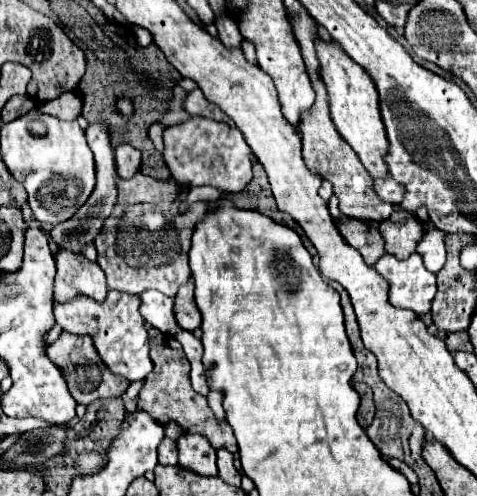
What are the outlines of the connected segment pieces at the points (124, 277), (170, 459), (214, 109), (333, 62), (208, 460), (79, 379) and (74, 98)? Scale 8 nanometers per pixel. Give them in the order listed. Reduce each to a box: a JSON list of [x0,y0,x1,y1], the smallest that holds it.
[[95,172,207,296],[159,438,177,466],[183,88,233,124],[315,36,389,178],[179,434,217,476],[47,332,129,406],[41,92,83,120]]

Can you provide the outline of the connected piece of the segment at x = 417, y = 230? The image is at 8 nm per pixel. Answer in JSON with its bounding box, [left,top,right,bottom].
[379,212,423,260]

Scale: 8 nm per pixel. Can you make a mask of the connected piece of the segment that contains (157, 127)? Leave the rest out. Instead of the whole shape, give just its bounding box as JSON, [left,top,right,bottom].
[149,122,163,152]

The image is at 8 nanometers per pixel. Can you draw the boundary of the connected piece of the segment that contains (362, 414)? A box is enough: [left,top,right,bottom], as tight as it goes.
[355,384,375,428]

